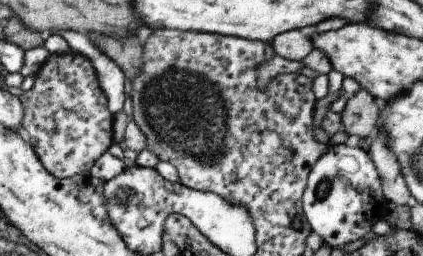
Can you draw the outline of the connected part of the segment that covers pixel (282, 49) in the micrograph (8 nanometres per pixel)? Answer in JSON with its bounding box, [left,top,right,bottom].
[270,28,315,61]

